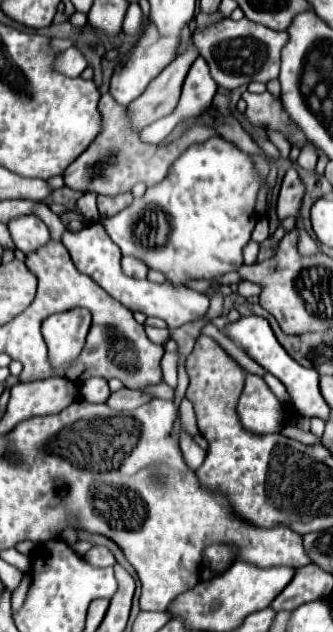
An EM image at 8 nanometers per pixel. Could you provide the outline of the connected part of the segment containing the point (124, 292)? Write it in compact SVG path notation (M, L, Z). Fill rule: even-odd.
M101 223L87 225L87 227L79 229L79 231L65 229L61 241L67 247L75 267L81 273L85 273L93 281L97 281L97 285L101 285L113 299L117 299L127 309L141 311L147 317L161 317L163 321L167 321L169 331L189 323L189 321L201 319L205 315L205 311L209 309L209 297L201 295L201 293L197 293L193 289L187 289L183 285L175 285L171 281L153 283L149 279L133 279L133 277L125 275L123 269L121 269L121 250L111 241L111 237L107 235L105 227L101 227Z

